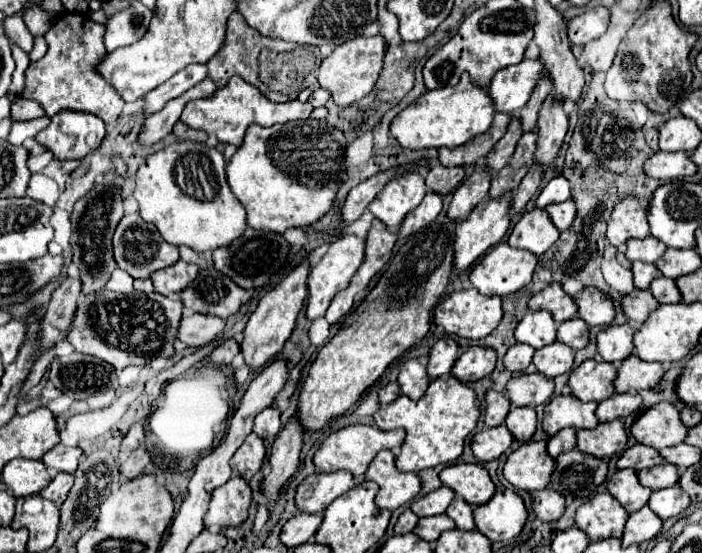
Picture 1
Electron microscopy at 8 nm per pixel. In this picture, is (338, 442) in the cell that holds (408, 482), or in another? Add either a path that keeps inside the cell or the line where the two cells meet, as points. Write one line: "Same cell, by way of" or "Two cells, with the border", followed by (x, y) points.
Two cells, with the border (363, 479), (379, 451), (389, 450), (395, 452)

